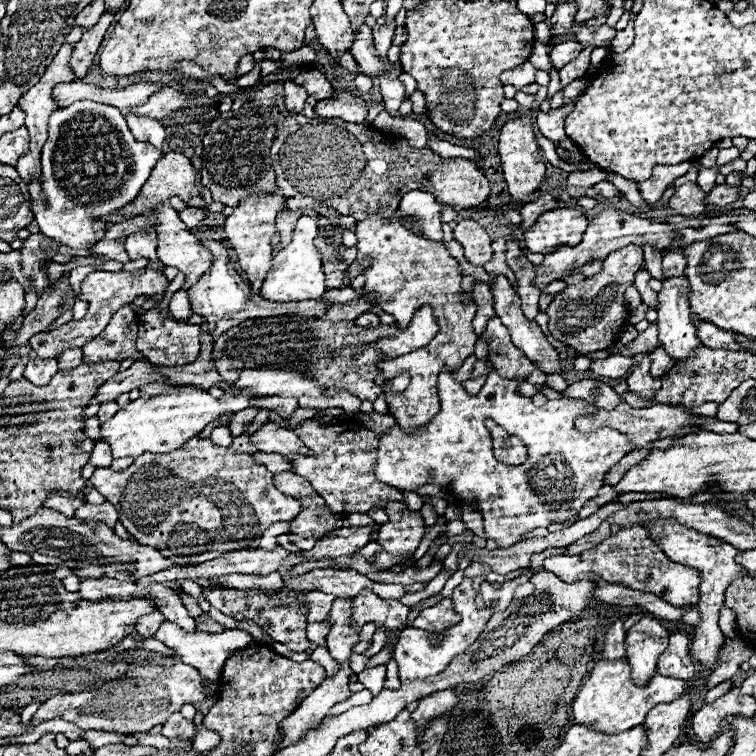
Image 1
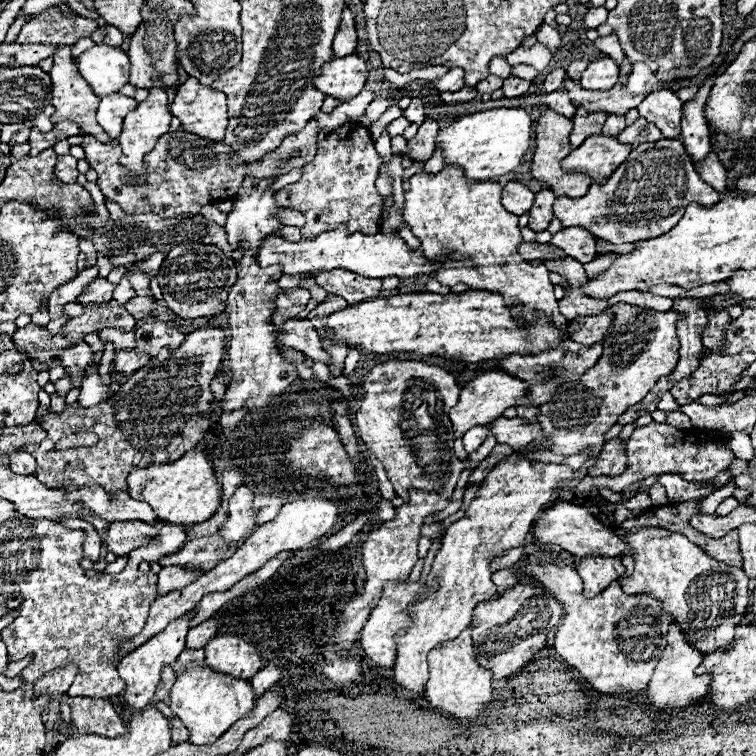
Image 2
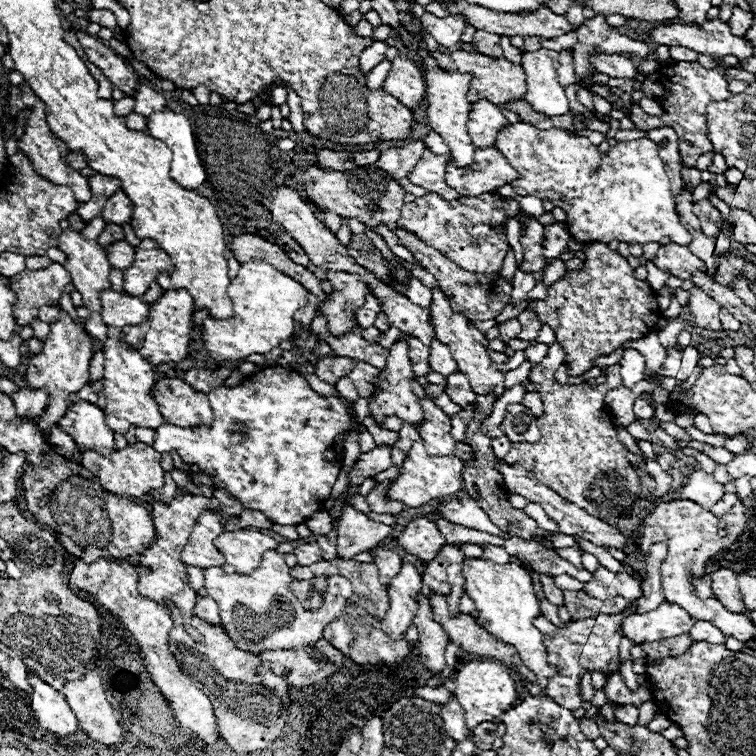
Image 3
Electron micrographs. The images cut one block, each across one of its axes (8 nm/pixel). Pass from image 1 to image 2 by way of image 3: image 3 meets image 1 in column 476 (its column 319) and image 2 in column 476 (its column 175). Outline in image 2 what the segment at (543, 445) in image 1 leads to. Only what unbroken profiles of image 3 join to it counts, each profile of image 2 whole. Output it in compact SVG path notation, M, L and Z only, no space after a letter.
M474 426L464 434L464 448L466 452L474 452L486 438L488 438L488 426Z

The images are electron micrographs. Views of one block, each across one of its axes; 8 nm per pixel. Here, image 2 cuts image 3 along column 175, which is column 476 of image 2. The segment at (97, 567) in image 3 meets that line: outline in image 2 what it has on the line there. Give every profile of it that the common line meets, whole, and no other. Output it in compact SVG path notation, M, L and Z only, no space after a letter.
M468 626L458 638L444 642L428 654L430 680L426 684L426 696L430 700L430 706L442 714L456 716L462 724L474 722L480 712L492 702L492 672L478 664L470 632L472 626Z

